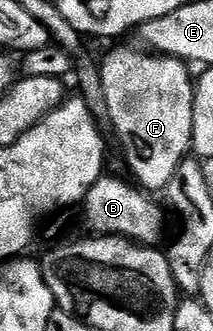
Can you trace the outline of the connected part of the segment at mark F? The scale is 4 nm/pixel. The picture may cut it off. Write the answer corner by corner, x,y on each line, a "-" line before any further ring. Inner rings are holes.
120,46
110,51
99,67
104,102
108,105
107,117
112,118
124,145
128,166
132,169
131,177
145,191
156,192
152,190
167,187
177,177
176,169
192,145
194,78
188,75
189,67
181,59
139,49

